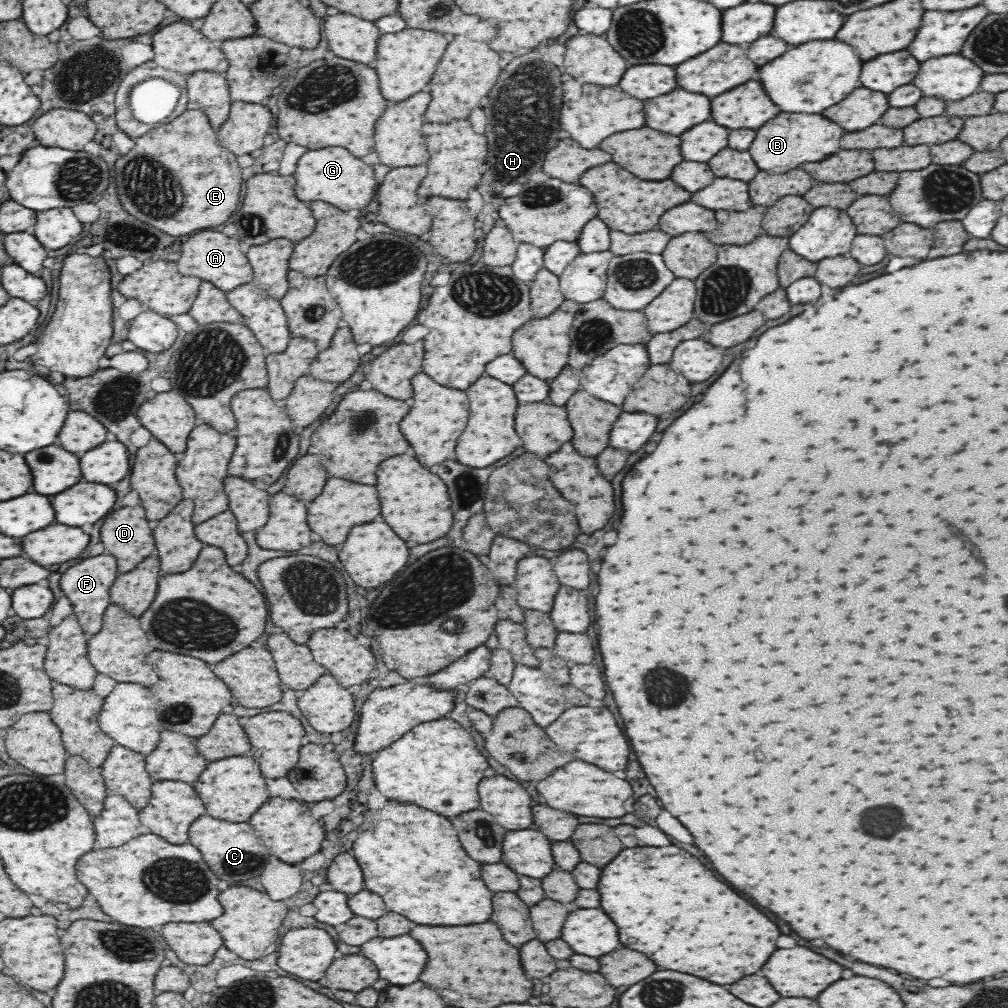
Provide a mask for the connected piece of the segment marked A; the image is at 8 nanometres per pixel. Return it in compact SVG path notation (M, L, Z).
M204 230L188 238L182 248L182 256L177 260L177 267L180 274L184 276L194 276L214 284L216 288L224 292L230 292L237 286L250 283L253 280L253 268L244 254L240 250L240 242L234 238L224 236L222 232L214 230Z

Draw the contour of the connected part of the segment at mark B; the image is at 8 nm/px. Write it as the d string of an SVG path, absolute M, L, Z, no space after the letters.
M780 112L772 122L766 122L756 130L756 138L750 146L750 154L760 166L760 170L768 170L770 174L784 174L792 168L798 168L804 162L820 162L830 154L840 150L840 138L844 130L822 114L784 114Z

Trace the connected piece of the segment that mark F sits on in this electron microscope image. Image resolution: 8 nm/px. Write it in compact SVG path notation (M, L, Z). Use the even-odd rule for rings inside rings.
M104 554L88 558L80 564L74 564L62 574L60 586L62 586L64 594L70 598L72 606L74 606L74 612L76 612L84 632L88 632L88 634L98 634L100 632L102 614L110 606L110 592L108 590L110 590L112 582L116 580L116 576L118 576L116 558L114 556L104 556Z

